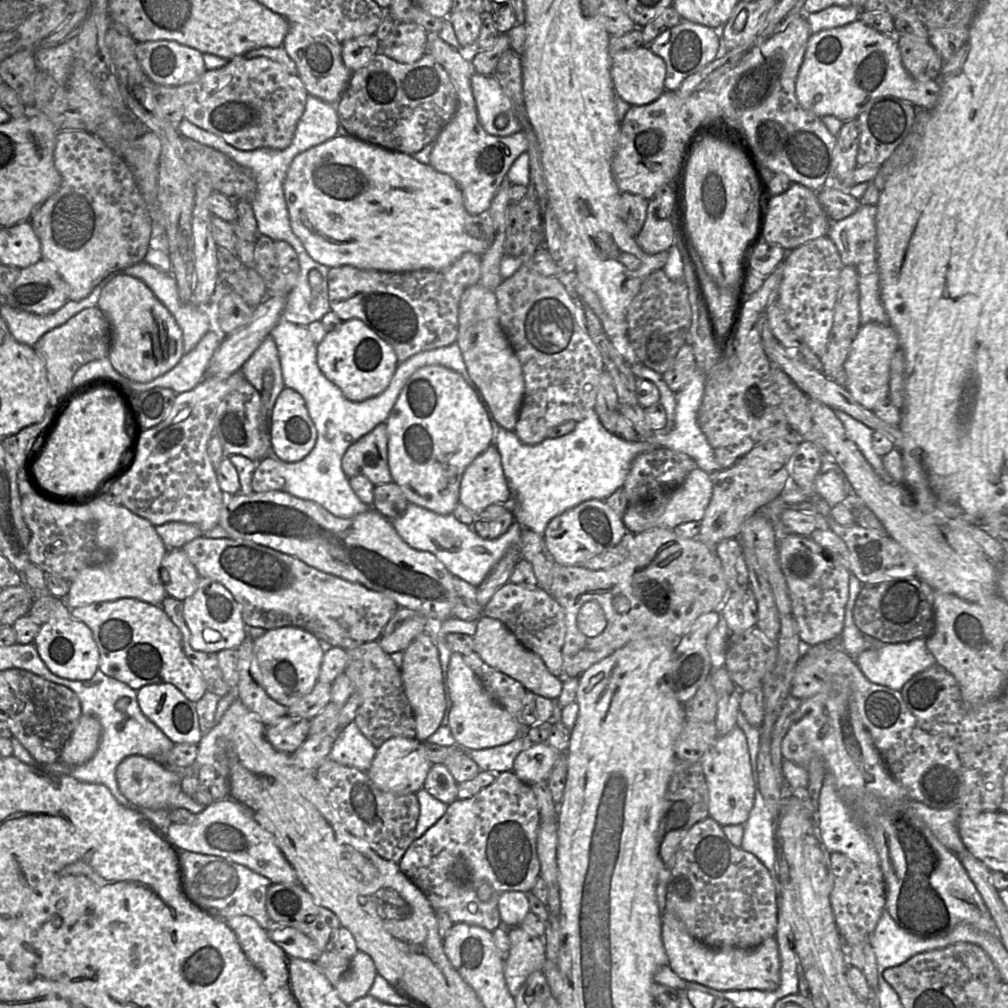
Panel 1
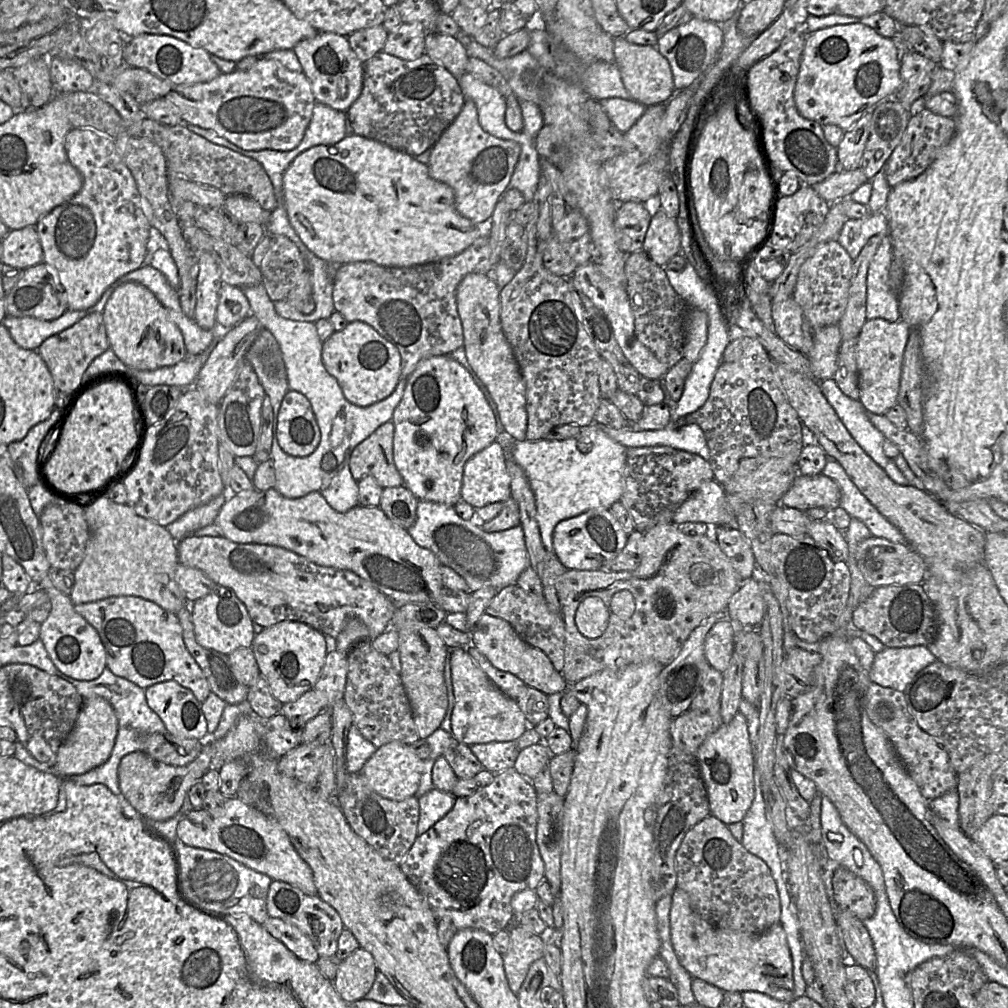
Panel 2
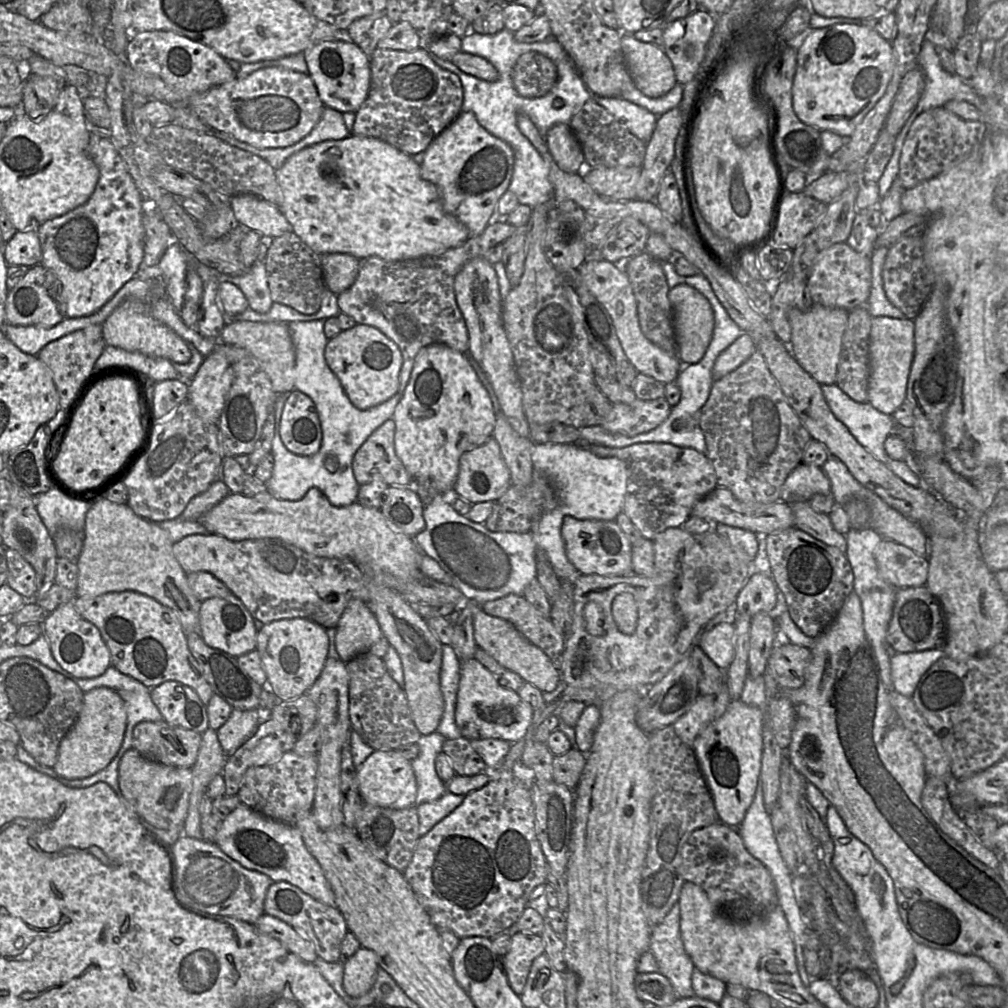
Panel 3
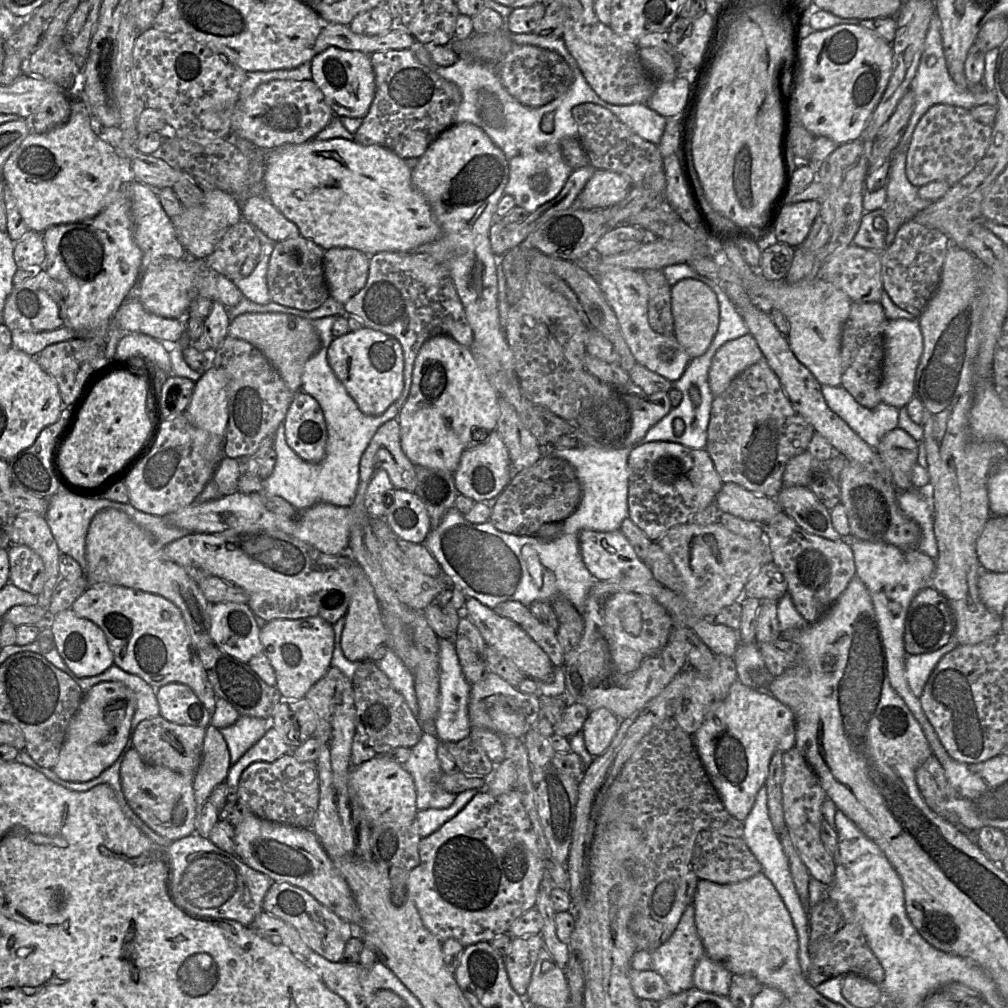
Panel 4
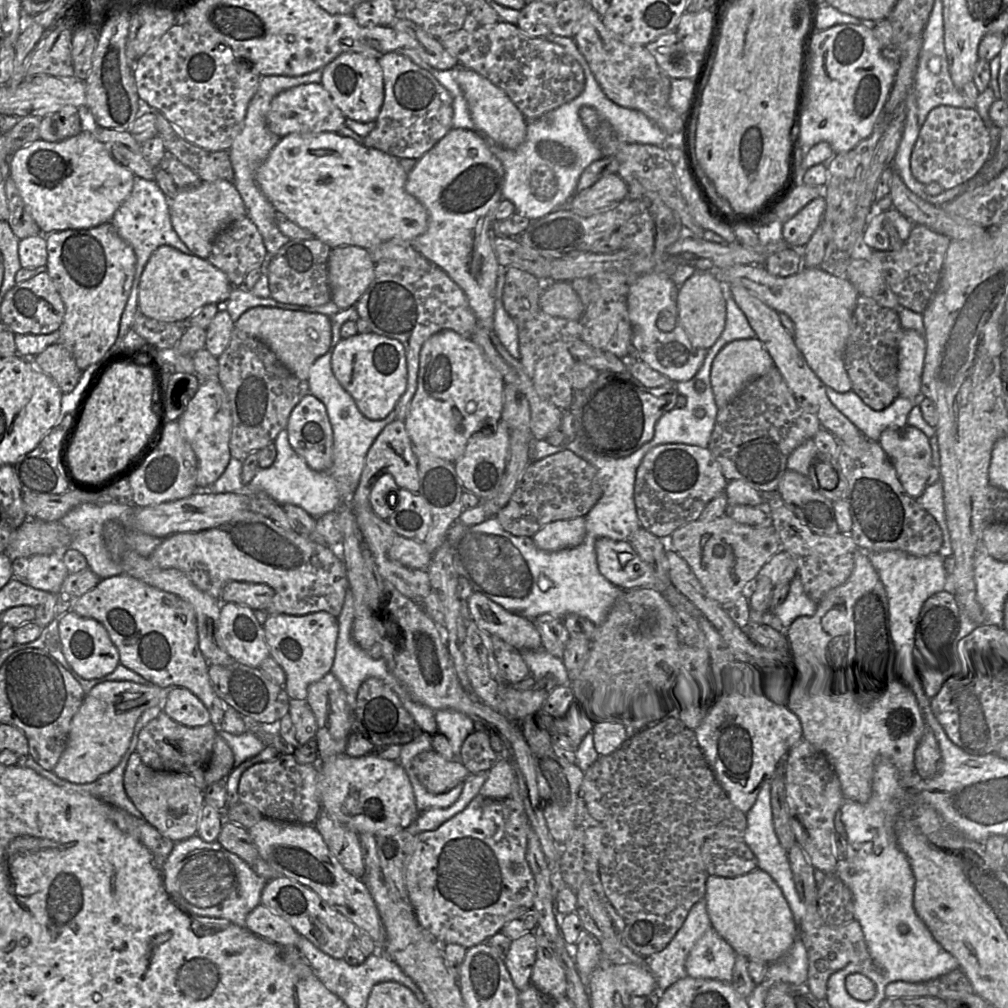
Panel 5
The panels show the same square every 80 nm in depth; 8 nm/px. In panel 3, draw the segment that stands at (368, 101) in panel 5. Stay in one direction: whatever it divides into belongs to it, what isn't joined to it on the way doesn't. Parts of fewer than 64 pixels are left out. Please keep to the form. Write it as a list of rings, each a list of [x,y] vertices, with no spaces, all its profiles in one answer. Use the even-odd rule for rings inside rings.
[[[324,41],[303,52],[308,75],[313,80],[325,107],[341,113],[356,113],[367,99],[371,69],[370,57],[356,44],[345,41]]]

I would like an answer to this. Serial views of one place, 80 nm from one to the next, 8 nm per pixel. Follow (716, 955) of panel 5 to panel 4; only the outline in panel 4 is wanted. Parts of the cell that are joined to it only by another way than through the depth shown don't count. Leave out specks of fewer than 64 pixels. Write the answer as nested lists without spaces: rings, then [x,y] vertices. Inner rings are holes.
[[[704,955],[694,970],[693,980],[696,989],[727,997],[732,986],[733,975],[722,964]]]

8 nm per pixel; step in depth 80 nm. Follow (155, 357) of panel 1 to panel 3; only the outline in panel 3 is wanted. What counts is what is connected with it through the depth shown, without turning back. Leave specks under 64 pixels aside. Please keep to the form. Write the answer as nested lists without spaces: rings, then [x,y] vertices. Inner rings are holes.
[[[125,300],[102,324],[102,334],[106,345],[121,348],[129,352],[161,357],[172,363],[186,364],[192,353],[184,341],[171,328],[159,322],[149,313],[149,307],[137,300]]]

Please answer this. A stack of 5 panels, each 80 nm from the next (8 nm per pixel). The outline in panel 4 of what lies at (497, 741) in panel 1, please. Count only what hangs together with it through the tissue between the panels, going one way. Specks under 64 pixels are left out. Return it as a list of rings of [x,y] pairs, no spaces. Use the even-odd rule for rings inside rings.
[[[488,670],[479,682],[471,684],[468,717],[472,727],[485,728],[501,736],[523,738],[531,728],[536,727],[542,704],[540,695],[523,693]]]

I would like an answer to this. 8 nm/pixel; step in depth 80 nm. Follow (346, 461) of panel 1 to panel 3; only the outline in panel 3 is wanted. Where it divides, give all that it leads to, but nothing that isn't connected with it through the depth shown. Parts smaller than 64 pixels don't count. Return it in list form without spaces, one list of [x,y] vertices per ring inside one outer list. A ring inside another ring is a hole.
[[[389,419],[377,428],[356,451],[352,469],[359,486],[367,483],[374,472],[378,472],[389,486],[410,487],[413,485],[412,477],[396,455],[394,437],[395,422]]]

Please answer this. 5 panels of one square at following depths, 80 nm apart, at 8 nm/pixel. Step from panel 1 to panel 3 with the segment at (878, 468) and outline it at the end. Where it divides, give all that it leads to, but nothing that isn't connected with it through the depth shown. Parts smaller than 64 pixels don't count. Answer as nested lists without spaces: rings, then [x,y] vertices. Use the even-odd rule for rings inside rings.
[[[822,384],[824,398],[835,417],[840,420],[856,438],[856,440],[869,451],[877,460],[885,464],[897,477],[913,486],[924,486],[919,474],[912,470],[904,461],[890,458],[885,449],[884,442],[895,433],[895,420],[892,415],[884,414],[875,409],[870,403],[854,401],[844,393],[836,384]]]

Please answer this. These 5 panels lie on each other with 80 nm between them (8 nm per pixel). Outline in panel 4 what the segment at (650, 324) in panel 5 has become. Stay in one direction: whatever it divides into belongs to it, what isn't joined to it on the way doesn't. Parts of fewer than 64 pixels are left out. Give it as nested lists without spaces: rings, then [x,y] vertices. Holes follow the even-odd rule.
[[[615,267],[597,275],[596,281],[616,314],[623,337],[636,362],[673,383],[677,381],[691,358],[674,335],[664,336],[650,327],[647,314],[648,287],[642,271]]]

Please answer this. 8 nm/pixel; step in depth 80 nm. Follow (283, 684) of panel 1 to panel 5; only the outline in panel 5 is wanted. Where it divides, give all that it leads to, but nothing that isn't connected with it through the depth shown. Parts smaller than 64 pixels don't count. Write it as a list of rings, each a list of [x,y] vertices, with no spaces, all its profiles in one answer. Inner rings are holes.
[[[325,611],[305,615],[269,614],[263,624],[263,629],[270,657],[274,659],[285,672],[286,678],[283,687],[289,698],[293,700],[306,700],[308,687],[312,683],[320,680],[332,669],[339,630],[337,617]]]

